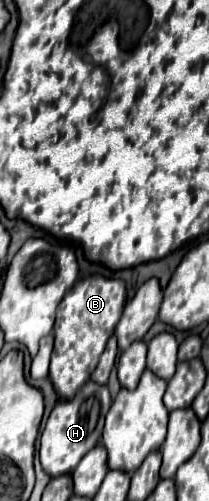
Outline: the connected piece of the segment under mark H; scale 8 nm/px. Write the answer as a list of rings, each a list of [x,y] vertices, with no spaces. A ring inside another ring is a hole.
[[[86,382],[72,400],[60,400],[54,406],[46,422],[46,428],[40,436],[40,452],[38,452],[40,464],[48,476],[56,478],[74,472],[74,468],[84,458],[84,454],[88,454],[100,442],[102,428],[104,428],[102,414],[106,414],[108,408],[110,408],[108,388],[94,382]]]

